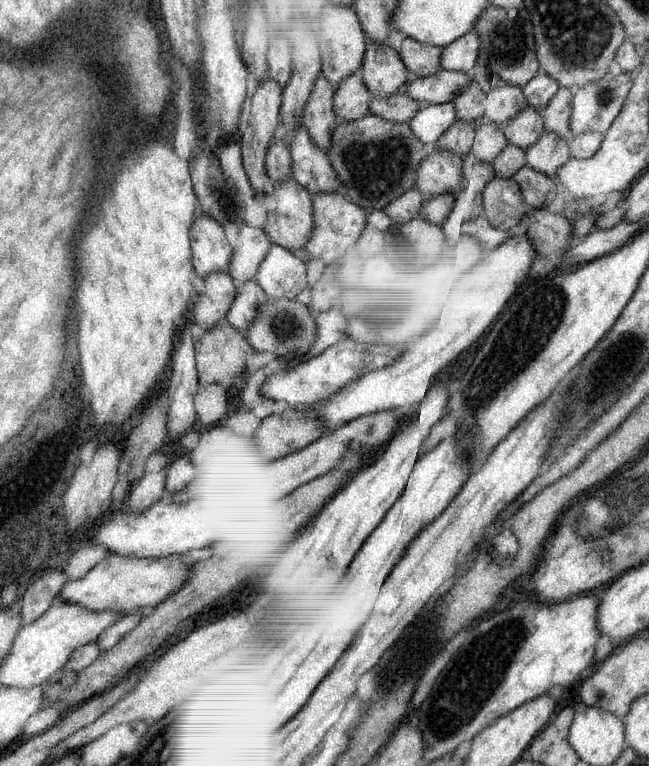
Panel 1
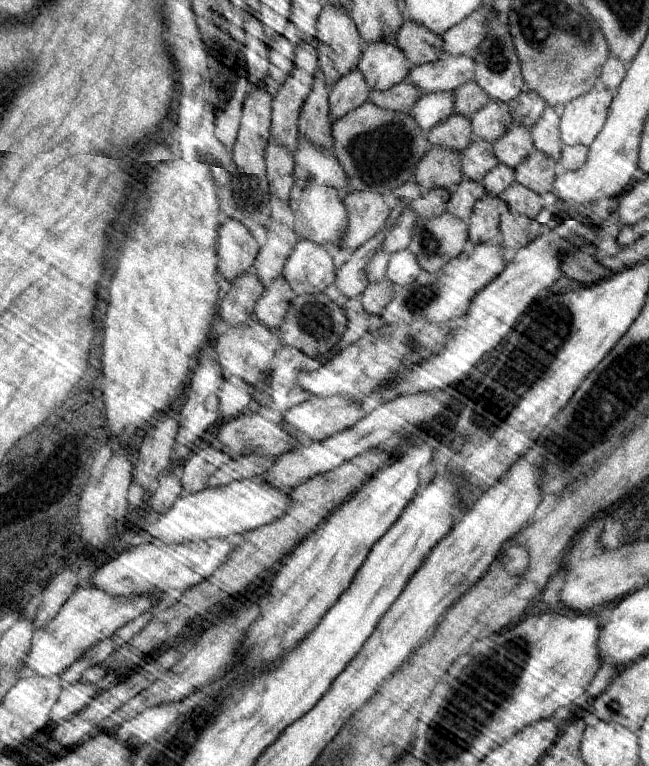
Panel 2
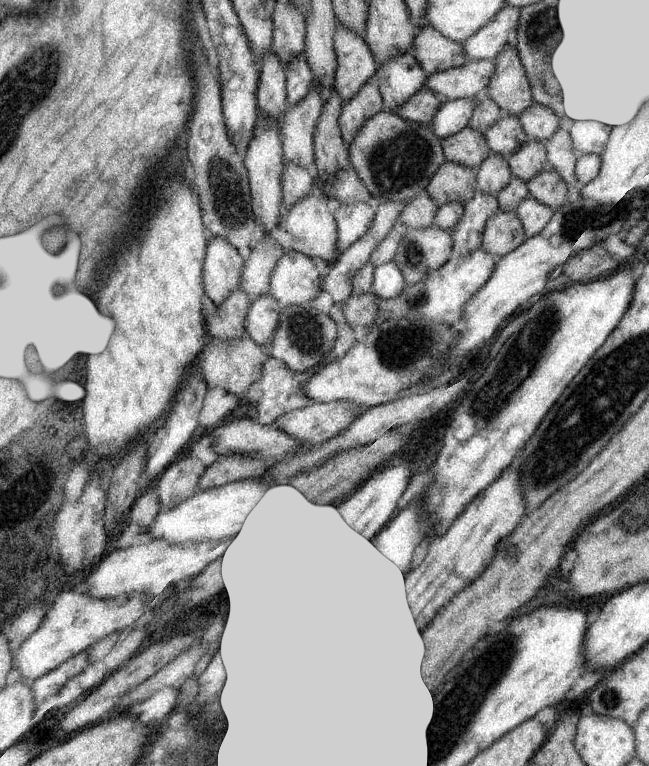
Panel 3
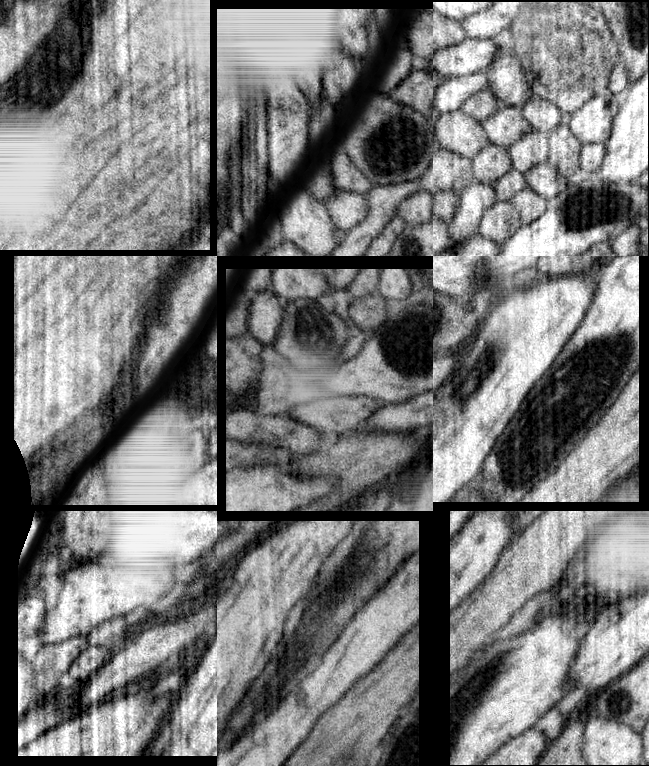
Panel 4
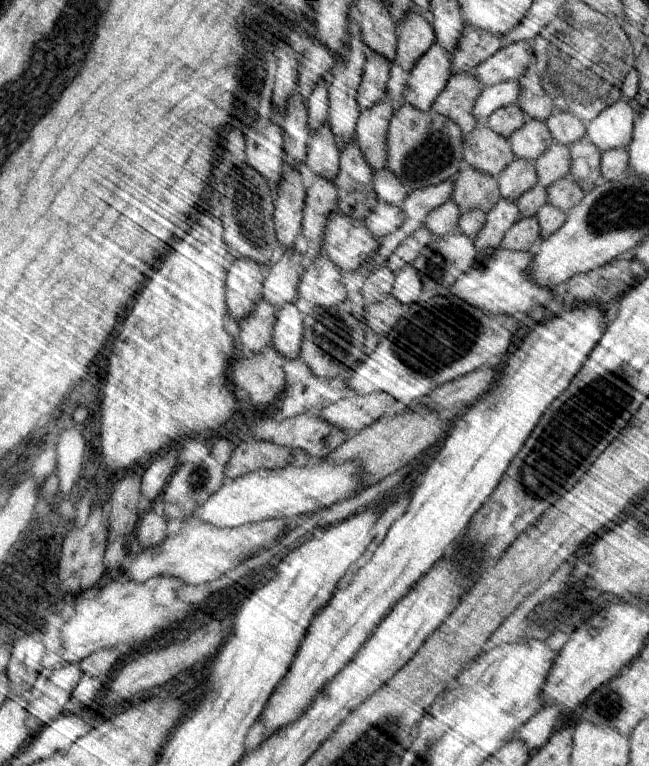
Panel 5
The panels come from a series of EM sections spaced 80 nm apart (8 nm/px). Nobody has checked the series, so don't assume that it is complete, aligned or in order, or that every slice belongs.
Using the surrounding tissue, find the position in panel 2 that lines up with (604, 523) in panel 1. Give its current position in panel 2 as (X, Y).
(614, 536)

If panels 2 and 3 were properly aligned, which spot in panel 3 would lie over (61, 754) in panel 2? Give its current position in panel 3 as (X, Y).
(55, 746)

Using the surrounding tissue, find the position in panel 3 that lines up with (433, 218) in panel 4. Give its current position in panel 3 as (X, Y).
(445, 235)

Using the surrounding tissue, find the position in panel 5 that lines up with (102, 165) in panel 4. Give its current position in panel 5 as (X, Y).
(92, 159)

